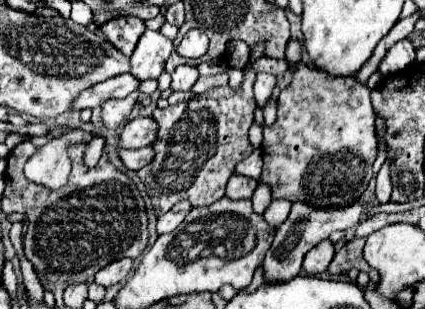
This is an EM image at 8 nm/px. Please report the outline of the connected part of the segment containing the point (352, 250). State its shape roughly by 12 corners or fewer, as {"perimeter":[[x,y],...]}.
{"perimeter":[[354,237],[332,259],[328,273],[366,271],[372,283],[378,273],[362,257],[366,239]]}

